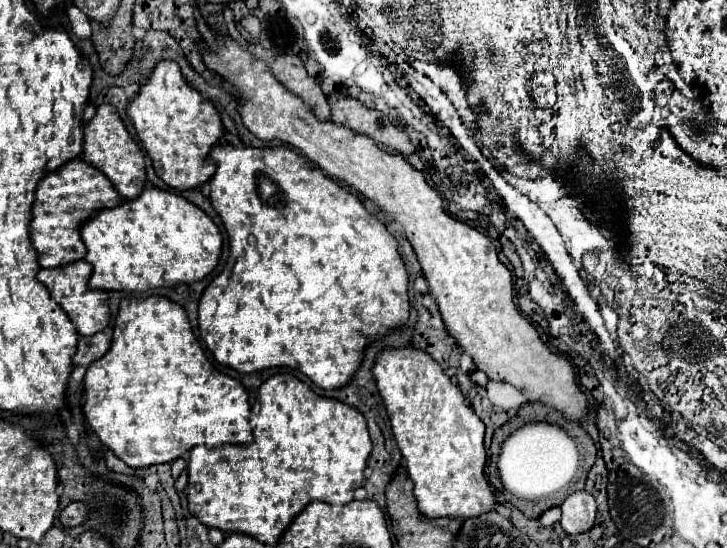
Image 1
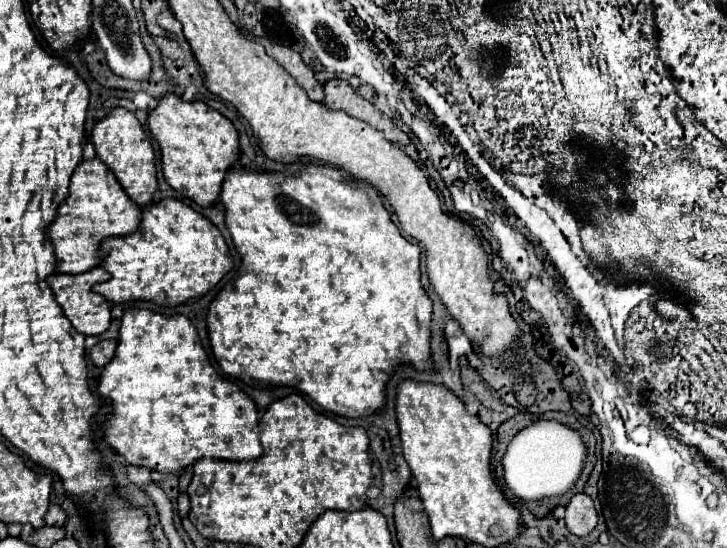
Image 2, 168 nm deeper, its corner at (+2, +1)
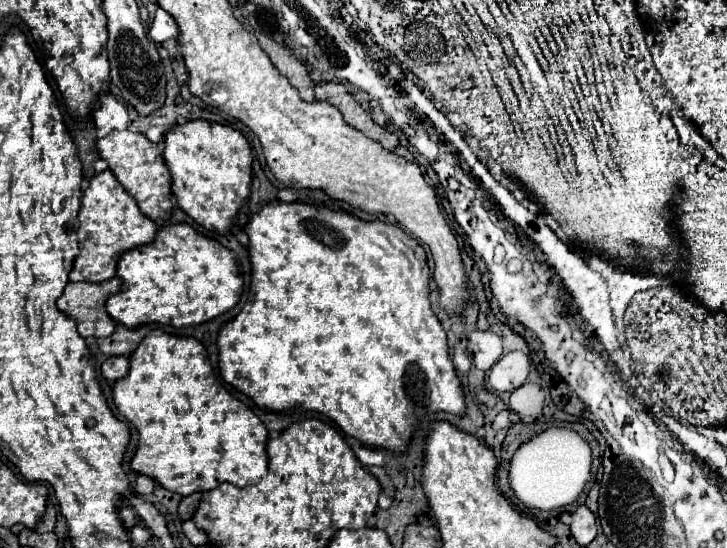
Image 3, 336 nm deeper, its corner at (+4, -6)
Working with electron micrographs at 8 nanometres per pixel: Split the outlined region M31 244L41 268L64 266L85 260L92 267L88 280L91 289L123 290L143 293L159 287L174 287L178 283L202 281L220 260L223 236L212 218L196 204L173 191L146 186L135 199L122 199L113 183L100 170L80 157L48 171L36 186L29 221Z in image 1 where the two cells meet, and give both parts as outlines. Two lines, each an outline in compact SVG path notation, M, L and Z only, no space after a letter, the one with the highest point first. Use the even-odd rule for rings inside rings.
M80 157L48 171L36 186L28 225L39 266L52 268L83 259L86 251L80 234L83 222L98 210L117 206L122 200L109 178Z
M146 186L135 199L124 199L117 206L95 212L83 222L80 234L86 249L82 260L92 267L88 286L108 292L143 293L159 287L173 288L180 282L190 284L202 281L218 264L223 245L220 228L201 208L173 191L150 186Z

